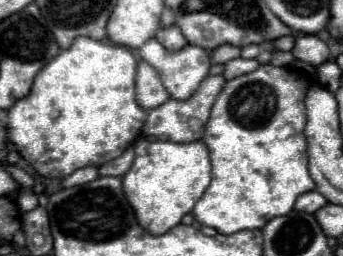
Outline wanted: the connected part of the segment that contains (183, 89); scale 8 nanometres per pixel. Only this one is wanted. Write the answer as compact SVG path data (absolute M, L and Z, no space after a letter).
M148 39L140 47L140 57L158 71L166 91L174 99L188 99L210 69L210 53L198 45L168 51L156 39Z

